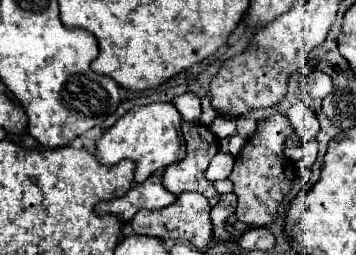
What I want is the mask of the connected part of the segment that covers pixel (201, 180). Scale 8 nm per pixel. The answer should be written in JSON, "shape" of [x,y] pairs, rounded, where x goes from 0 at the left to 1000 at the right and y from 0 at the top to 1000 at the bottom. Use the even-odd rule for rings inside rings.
{"shape":[[[514,471],[514,541],[525,604],[514,627],[463,659],[458,729],[492,769],[525,745],[559,753],[581,776],[610,769],[610,745],[598,714],[576,698],[576,675],[593,620],[615,596],[615,549],[598,533],[587,494],[525,471]]]}

